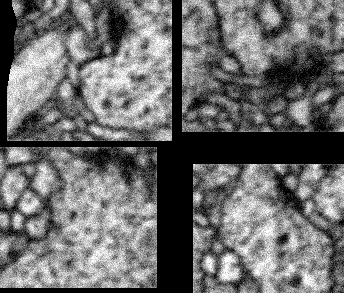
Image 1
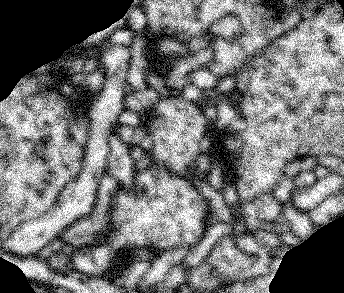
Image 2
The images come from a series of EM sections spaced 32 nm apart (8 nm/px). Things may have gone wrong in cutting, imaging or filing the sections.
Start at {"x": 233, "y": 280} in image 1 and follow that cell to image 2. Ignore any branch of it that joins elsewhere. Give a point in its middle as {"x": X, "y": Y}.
{"x": 230, "y": 57}

